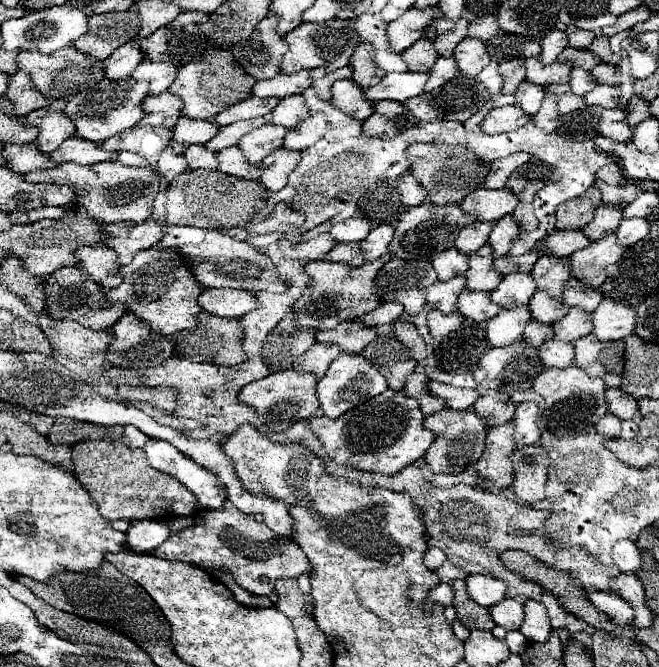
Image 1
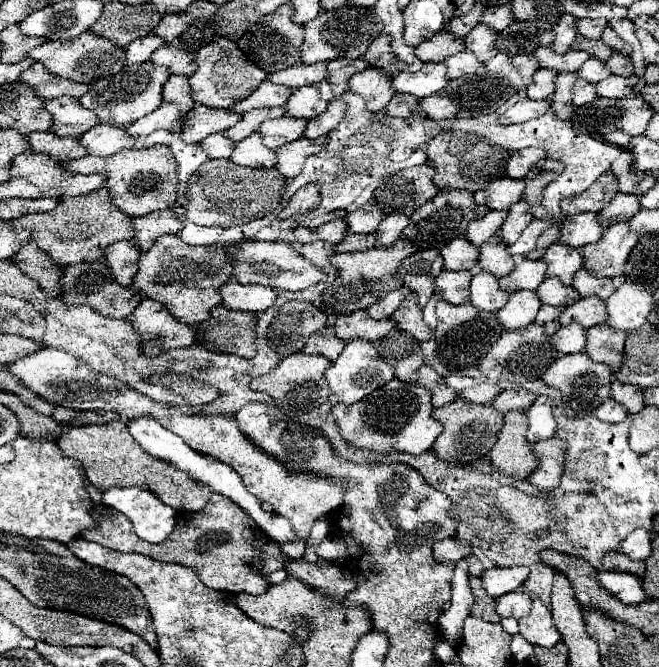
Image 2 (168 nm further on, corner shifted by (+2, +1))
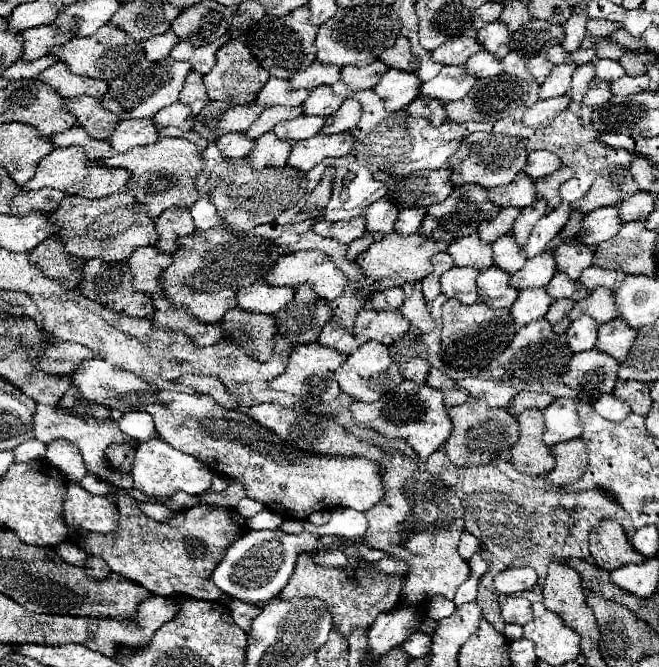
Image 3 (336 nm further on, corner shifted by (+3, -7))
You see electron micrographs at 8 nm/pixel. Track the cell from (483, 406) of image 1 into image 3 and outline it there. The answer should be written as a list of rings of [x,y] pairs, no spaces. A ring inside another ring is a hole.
[[[522,391],[522,393],[518,393],[512,401],[510,401],[510,405],[508,405],[508,411],[516,417],[516,415],[520,415],[522,411],[526,411],[526,409],[546,409],[550,403],[554,401],[554,397],[552,395],[546,395],[546,393],[526,393],[526,391]]]

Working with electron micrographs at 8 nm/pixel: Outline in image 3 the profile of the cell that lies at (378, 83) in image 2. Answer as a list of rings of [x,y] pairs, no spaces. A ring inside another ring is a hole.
[[[388,69],[378,85],[374,85],[374,93],[384,101],[386,111],[400,111],[404,109],[410,101],[418,97],[420,81],[414,73],[404,73],[398,69]]]

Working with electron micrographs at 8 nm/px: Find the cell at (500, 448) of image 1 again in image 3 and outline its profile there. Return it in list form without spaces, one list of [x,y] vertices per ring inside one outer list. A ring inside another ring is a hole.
[[[538,409],[524,411],[516,417],[520,437],[510,449],[510,463],[514,469],[528,477],[542,477],[554,469],[554,459],[550,457],[550,449],[540,441],[540,433],[544,431],[542,413]]]

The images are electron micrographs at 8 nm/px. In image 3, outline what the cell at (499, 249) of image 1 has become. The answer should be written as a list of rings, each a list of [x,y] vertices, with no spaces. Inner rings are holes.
[[[536,199],[536,205],[528,205],[528,207],[524,207],[524,209],[520,211],[520,215],[518,215],[518,219],[514,221],[514,227],[512,227],[512,231],[510,231],[520,247],[526,245],[528,235],[530,235],[534,223],[536,223],[542,215],[546,215],[546,211],[548,211],[548,207],[546,207],[546,201],[544,201],[544,199]]]

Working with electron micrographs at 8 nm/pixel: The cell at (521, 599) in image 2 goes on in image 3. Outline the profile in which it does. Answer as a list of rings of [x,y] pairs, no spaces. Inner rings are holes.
[[[518,595],[498,597],[498,603],[500,603],[500,609],[502,609],[502,619],[506,623],[526,625],[528,621],[532,621],[530,601],[526,597],[518,597]]]

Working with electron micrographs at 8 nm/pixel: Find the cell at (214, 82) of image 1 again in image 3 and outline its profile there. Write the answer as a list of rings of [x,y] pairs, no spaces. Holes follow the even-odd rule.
[[[230,41],[218,49],[216,65],[212,67],[208,75],[204,75],[204,85],[206,85],[206,93],[210,101],[228,101],[234,105],[246,105],[258,97],[268,77],[270,73],[266,73],[266,69],[252,57],[244,41]]]

